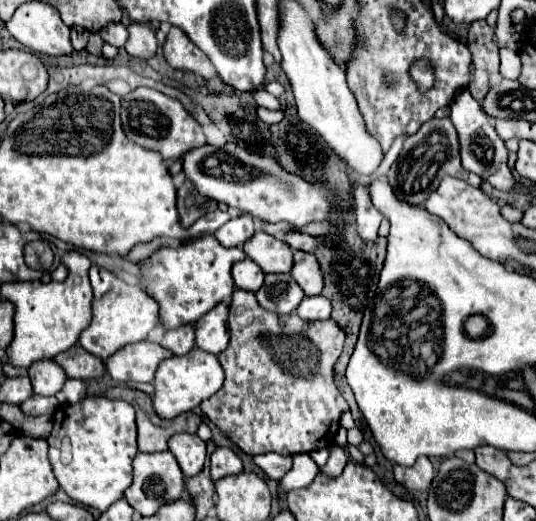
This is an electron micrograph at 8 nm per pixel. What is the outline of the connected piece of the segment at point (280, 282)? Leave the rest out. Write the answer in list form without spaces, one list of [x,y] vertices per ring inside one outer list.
[[[267,274],[265,284],[259,288],[259,292],[255,292],[255,296],[265,310],[277,314],[295,312],[305,298],[303,290],[291,274]]]

